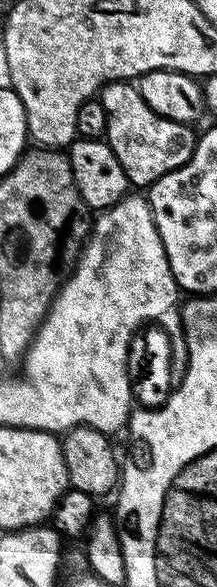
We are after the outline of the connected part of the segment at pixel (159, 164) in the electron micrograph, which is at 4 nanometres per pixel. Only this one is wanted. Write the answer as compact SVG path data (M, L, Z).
M128 81L110 83L99 92L98 98L106 111L106 142L133 188L147 189L158 177L190 161L196 148L197 132L192 132L193 128L187 123L170 121L154 113L154 109L146 105L139 86Z

